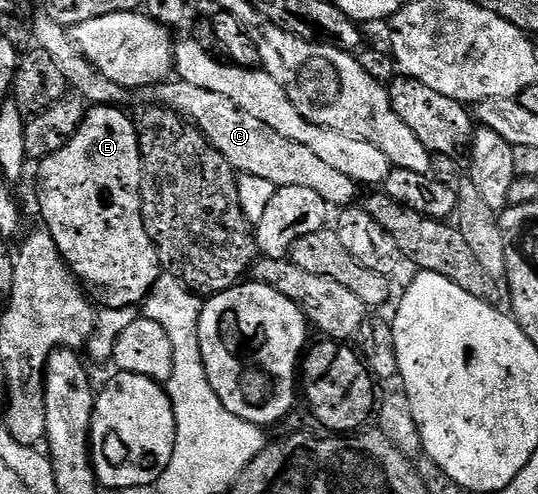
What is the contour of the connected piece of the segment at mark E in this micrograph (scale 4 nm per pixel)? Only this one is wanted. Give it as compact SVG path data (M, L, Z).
M117 106L90 107L71 142L63 146L63 150L55 150L55 154L40 161L41 173L37 176L37 204L45 219L44 231L55 238L55 246L59 246L69 269L101 308L140 305L163 273L141 217L141 151L137 126L134 117L121 110Z

